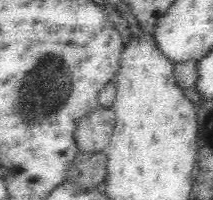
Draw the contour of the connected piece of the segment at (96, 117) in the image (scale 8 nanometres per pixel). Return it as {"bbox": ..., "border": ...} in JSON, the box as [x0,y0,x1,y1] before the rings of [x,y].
{"bbox":[75,107,116,153],"border":[[[97,107],[81,117],[75,130],[75,144],[79,153],[99,153],[109,145],[116,118],[112,109]]]}

